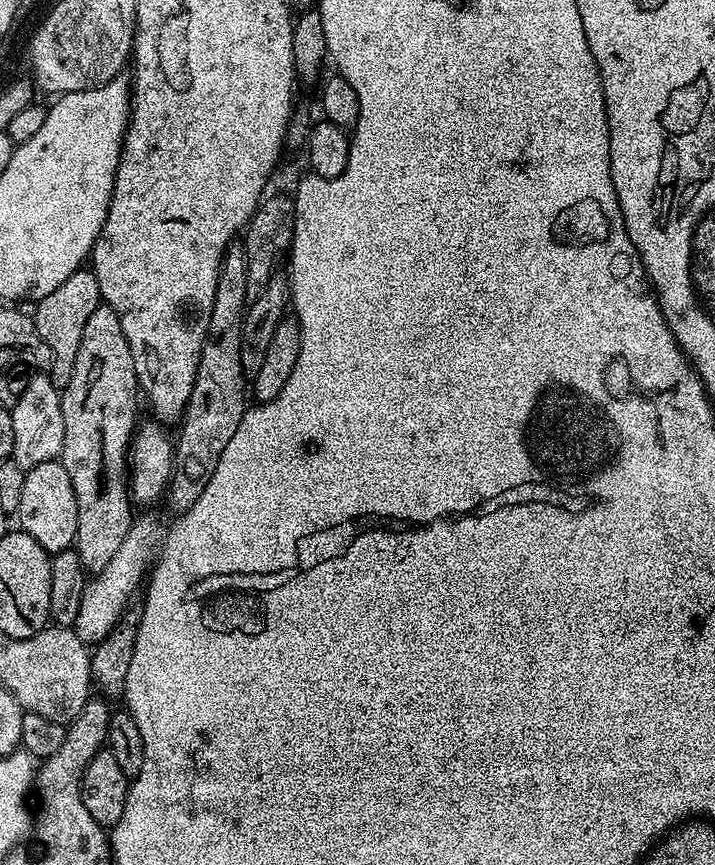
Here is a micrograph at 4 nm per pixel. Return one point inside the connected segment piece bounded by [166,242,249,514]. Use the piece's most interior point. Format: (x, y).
(216, 405)

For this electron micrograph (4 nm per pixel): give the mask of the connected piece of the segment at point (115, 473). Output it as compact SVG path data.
M102 302L86 318L82 342L78 342L76 359L71 361L70 368L68 385L63 385L60 397L64 441L59 459L66 474L70 474L70 486L74 486L74 498L78 502L74 547L85 573L95 574L106 570L110 558L118 554L118 546L126 542L134 528L134 501L128 487L128 449L138 427L138 385L130 342L122 334L119 314L110 305Z

